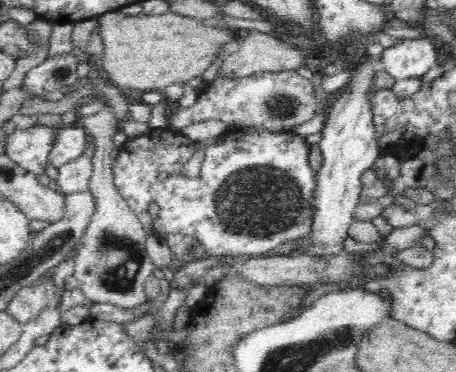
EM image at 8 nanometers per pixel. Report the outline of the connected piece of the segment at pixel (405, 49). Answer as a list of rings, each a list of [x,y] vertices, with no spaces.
[[[423,33],[420,39],[403,39],[399,43],[395,43],[393,46],[386,46],[383,53],[379,57],[382,63],[382,69],[389,73],[395,80],[409,79],[409,77],[423,77],[429,69],[435,67],[437,63],[437,44],[434,43],[433,38]]]

